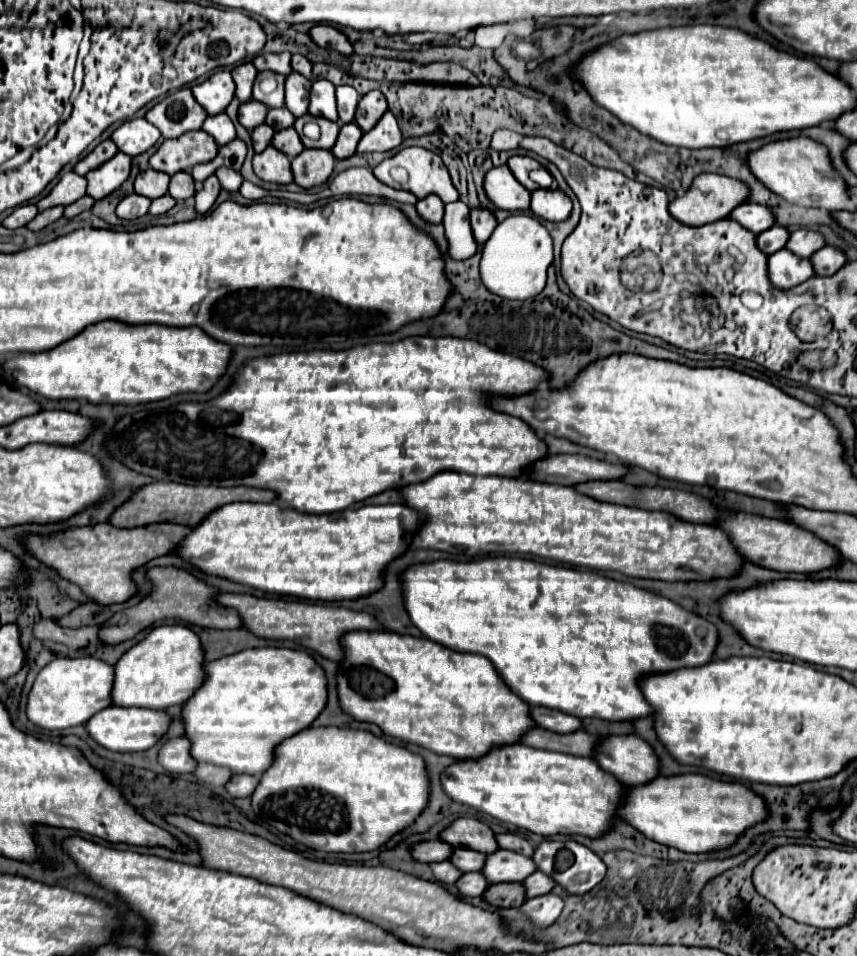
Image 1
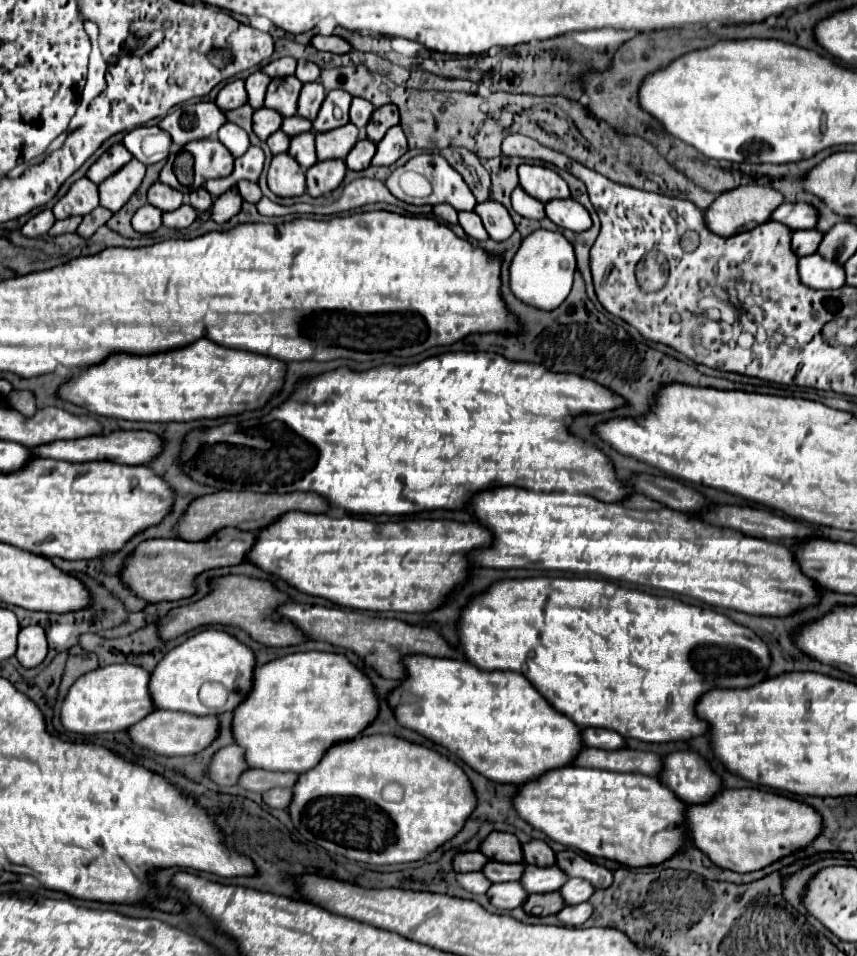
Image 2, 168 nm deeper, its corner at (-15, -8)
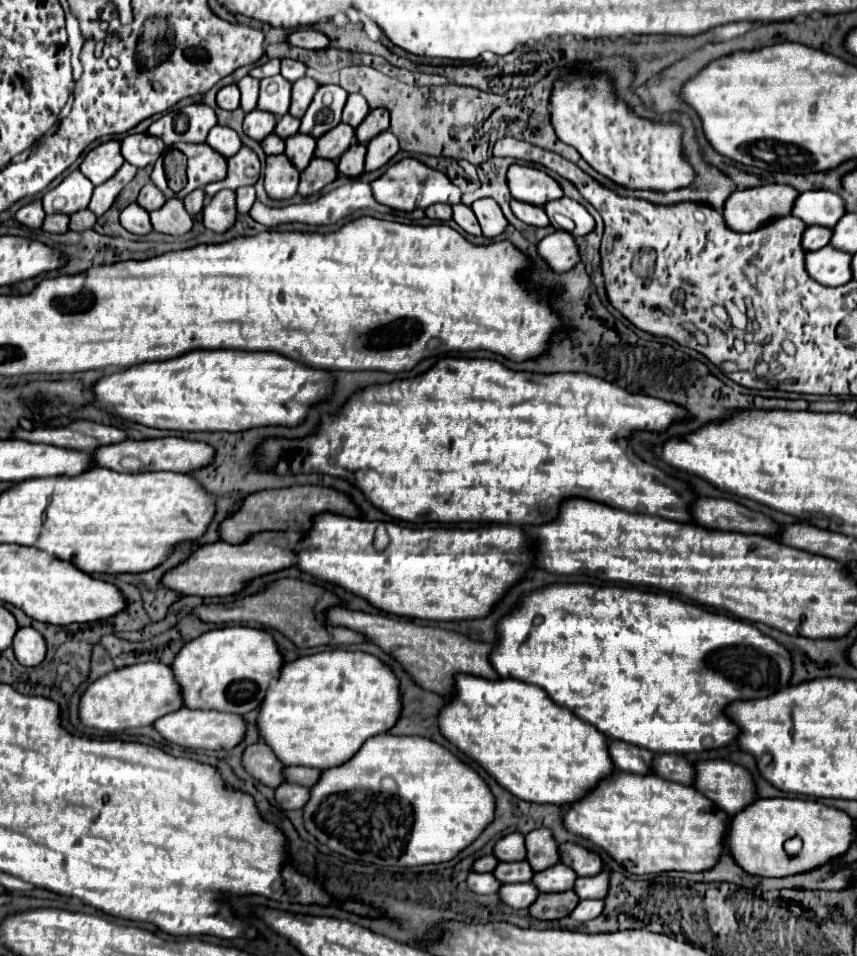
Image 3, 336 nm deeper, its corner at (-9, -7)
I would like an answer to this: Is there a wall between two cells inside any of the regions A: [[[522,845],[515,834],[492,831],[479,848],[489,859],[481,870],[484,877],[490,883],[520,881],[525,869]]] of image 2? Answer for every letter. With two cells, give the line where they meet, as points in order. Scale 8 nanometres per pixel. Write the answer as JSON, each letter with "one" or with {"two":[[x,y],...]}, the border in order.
{"A":{"two":[[489,860],[506,862],[522,862]]}}

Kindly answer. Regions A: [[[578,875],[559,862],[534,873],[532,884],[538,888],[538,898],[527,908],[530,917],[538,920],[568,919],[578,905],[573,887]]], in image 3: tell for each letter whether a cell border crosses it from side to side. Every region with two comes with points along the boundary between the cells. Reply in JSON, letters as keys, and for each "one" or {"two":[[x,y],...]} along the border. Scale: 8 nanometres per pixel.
{"A":{"two":[[572,890],[555,891],[539,893]]}}

